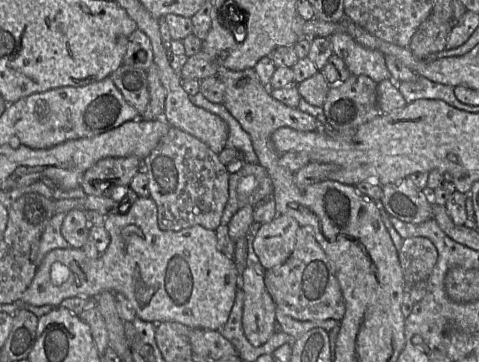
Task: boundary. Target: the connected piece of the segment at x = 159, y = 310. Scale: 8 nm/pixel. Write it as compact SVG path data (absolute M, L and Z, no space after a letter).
M139 196L129 207L125 213L111 214L105 216L103 224L104 228L110 236L110 244L108 248L101 253L96 259L89 258L82 248L67 248L67 249L54 249L49 252L40 265L37 268L35 277L25 291L22 297L22 302L34 305L43 306L51 305L53 308L57 308L61 303L71 297L85 297L96 298L100 293L104 291L111 291L113 293L122 293L132 304L137 317L144 321L153 322L155 324L175 321L186 325L189 328L194 329L208 329L208 330L220 330L228 321L232 307L235 302L236 291L239 285L239 272L236 263L233 258L228 258L218 249L217 237L214 230L206 229L200 225L188 227L179 231L166 231L162 230L158 224L158 210L155 201L151 197Z

